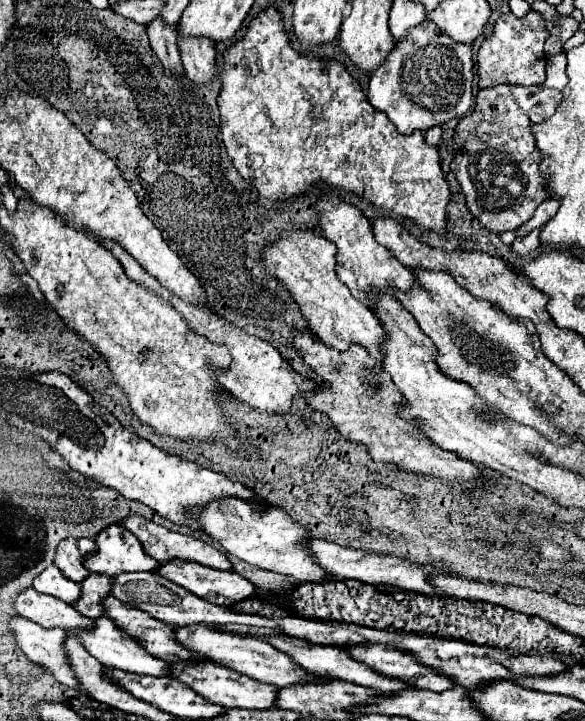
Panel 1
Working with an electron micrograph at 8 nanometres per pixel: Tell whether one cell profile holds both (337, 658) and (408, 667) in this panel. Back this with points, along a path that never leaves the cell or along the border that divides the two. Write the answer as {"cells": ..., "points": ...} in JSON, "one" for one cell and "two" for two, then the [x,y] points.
{"cells":"two","points":[[346,648],[349,655],[355,661],[368,665],[371,669],[385,675],[385,677],[394,677],[395,679],[407,681],[413,687]]}

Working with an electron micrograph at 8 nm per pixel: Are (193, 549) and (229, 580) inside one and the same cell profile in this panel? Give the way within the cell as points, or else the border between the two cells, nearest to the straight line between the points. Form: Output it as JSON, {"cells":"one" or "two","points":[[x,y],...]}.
{"cells":"two","points":[[162,564],[174,561],[195,562],[199,563],[199,565],[211,567],[211,569],[216,569],[219,571],[233,571]]}

